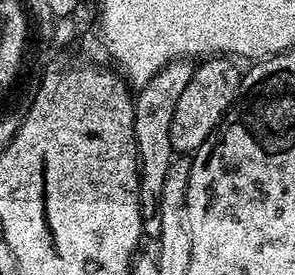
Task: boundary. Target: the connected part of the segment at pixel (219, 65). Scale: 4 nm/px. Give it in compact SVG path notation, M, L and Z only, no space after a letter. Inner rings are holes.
M209 57L196 64L191 81L187 81L187 89L183 89L179 105L175 105L175 113L171 117L171 145L177 155L197 151L221 123L241 84L242 72L237 71L236 65L229 57Z

